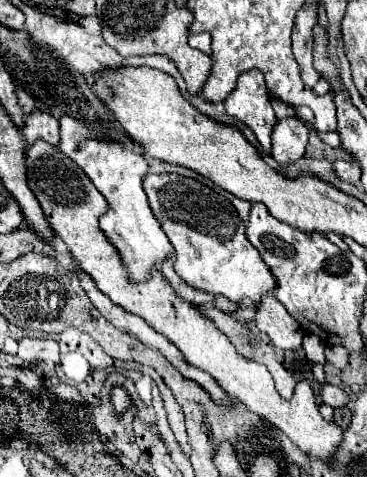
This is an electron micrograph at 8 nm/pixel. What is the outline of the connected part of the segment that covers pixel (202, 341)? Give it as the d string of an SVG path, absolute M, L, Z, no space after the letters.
M34 141L26 151L26 167L28 187L42 205L50 227L68 245L68 251L72 253L80 271L88 273L104 295L108 295L122 309L144 317L144 321L148 321L158 333L164 333L172 343L176 343L190 365L196 365L198 369L204 369L206 373L216 377L216 381L220 381L220 387L232 399L240 399L252 413L262 417L272 427L280 429L304 453L330 461L336 447L340 445L342 429L334 421L322 419L310 381L298 381L294 397L290 401L282 399L274 389L270 371L264 365L242 357L228 341L228 337L212 325L210 319L206 319L188 301L174 293L160 271L152 273L152 277L144 285L128 285L128 273L124 273L120 257L112 253L112 247L108 245L108 241L104 241L104 237L100 237L100 229L96 225L100 213L104 213L108 203L92 185L92 181L88 181L86 173L58 147L48 145L46 141Z

